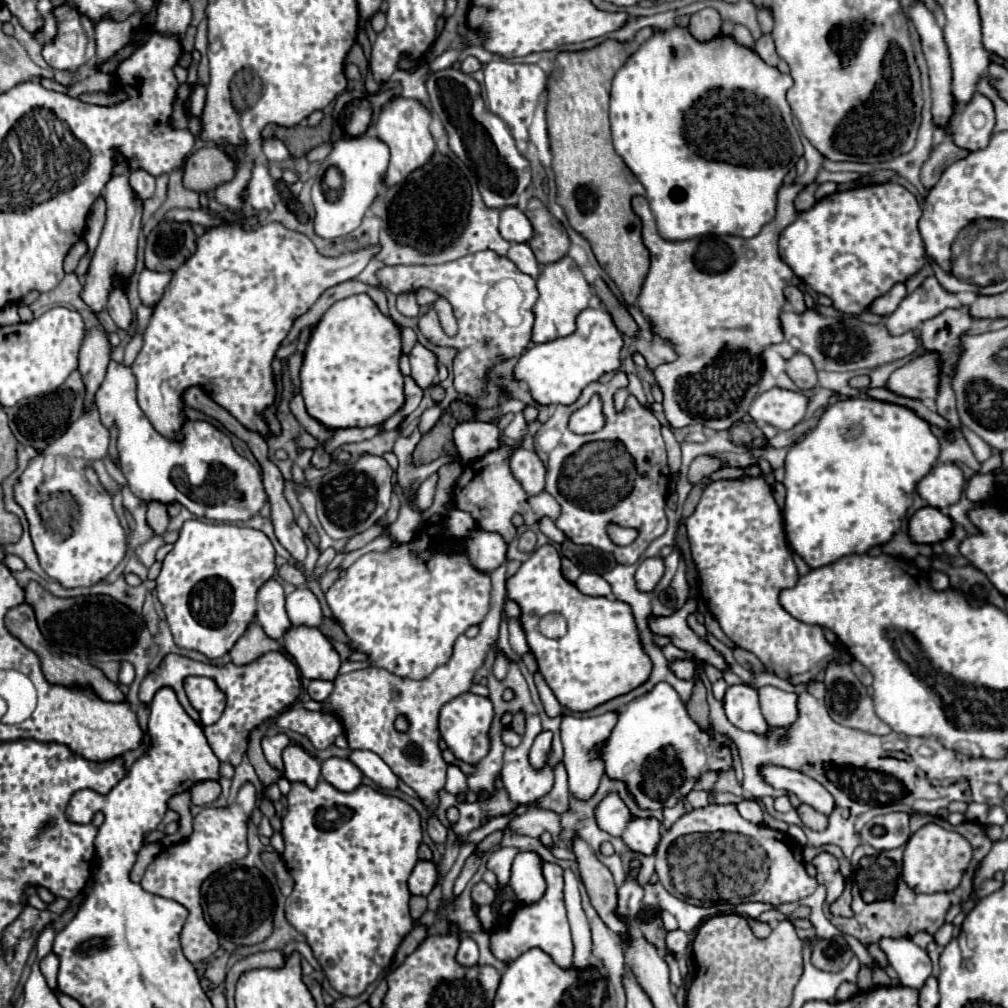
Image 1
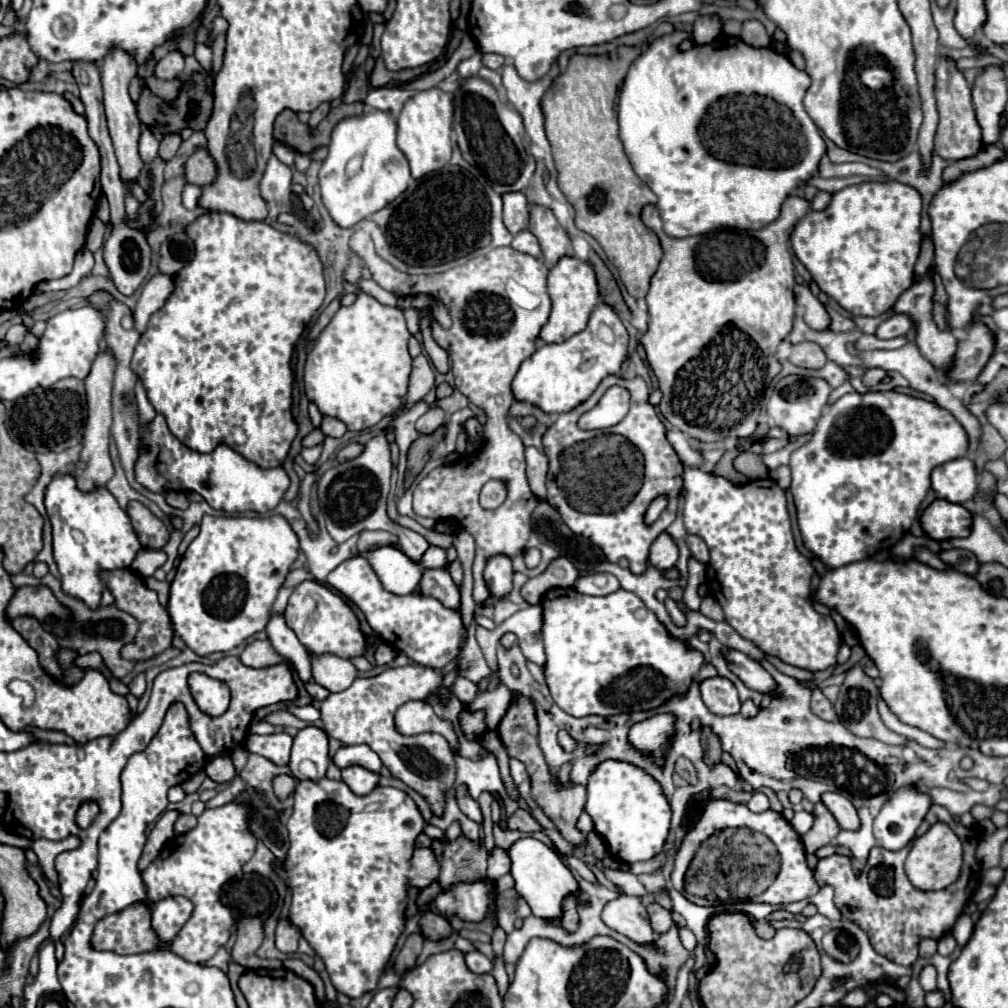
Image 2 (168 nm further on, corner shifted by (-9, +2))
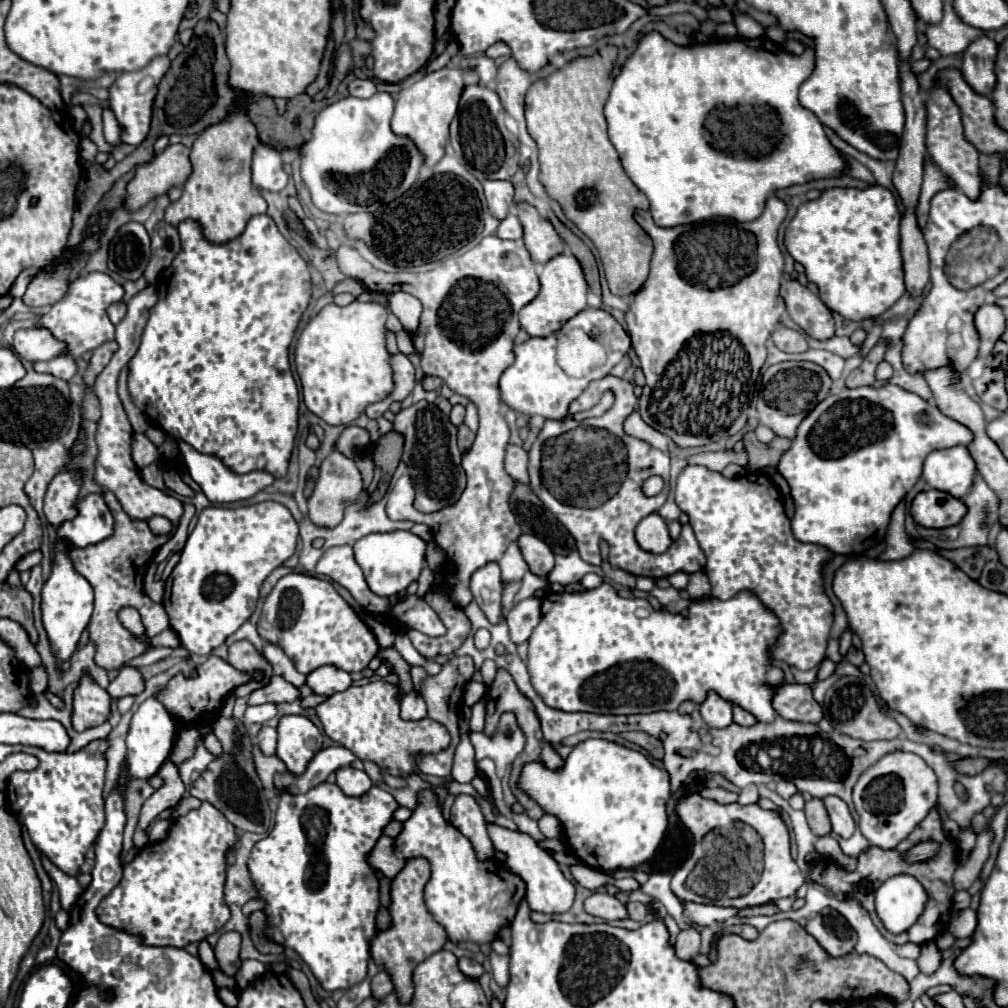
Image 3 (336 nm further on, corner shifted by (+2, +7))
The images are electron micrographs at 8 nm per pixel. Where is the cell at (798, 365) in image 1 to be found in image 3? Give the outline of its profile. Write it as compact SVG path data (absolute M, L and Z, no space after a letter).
M778 325L772 333L772 339L776 343L778 349L786 351L786 353L800 353L800 351L806 351L808 349L808 343L806 343L806 337L794 329L788 329L784 325Z

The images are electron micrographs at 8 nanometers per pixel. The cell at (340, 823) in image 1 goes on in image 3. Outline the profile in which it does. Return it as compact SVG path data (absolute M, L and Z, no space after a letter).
M320 783L304 795L282 793L274 829L252 847L248 871L258 889L258 899L266 903L264 933L268 941L274 939L274 943L294 949L326 991L348 989L366 977L370 939L376 933L376 911L380 907L378 877L366 857L396 809L394 797L376 785L362 797L348 797L332 783Z

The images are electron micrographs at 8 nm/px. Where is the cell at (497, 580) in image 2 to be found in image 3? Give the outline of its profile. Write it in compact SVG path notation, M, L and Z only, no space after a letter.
M488 563L472 575L470 591L490 623L498 623L502 617L502 589L498 563Z

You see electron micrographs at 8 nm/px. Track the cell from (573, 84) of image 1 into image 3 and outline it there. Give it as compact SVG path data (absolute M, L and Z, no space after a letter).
M604 47L602 53L570 61L544 83L534 83L526 93L526 123L538 145L540 183L598 249L610 291L628 297L648 279L652 239L634 221L634 211L648 209L648 199L624 173L606 133L604 105L614 81L616 55L616 47Z

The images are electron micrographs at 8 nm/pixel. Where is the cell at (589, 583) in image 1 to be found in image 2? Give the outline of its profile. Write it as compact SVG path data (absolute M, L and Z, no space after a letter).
M585 574L585 576L579 576L573 588L589 596L607 596L611 592L617 592L621 586L613 574Z

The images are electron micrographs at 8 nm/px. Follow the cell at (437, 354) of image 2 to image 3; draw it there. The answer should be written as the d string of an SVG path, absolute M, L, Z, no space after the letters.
M396 291L396 293L388 295L386 303L388 303L388 311L400 319L400 323L406 331L416 331L420 313L422 313L422 303L414 295Z

